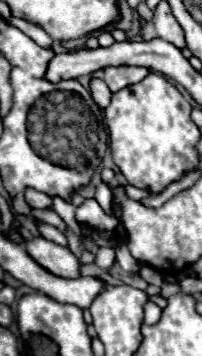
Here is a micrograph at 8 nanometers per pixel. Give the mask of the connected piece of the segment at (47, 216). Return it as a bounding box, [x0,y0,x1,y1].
[31,208,67,233]

